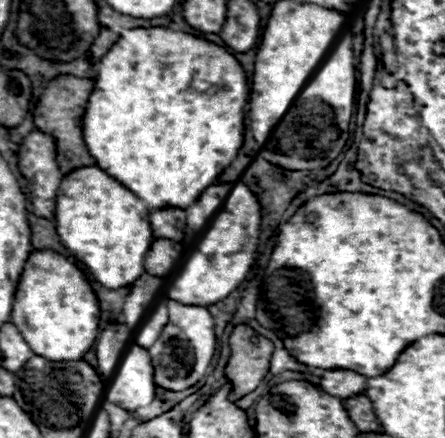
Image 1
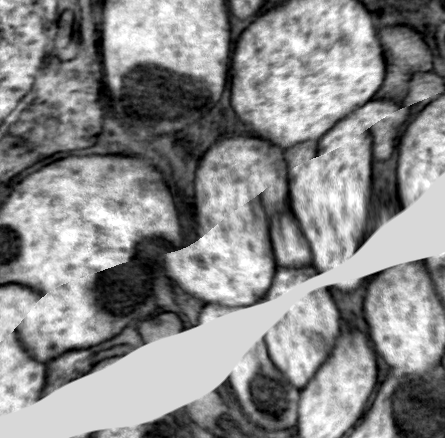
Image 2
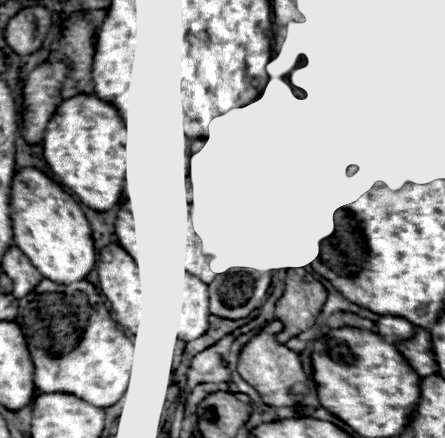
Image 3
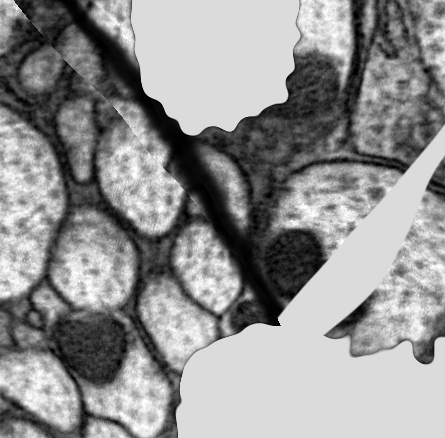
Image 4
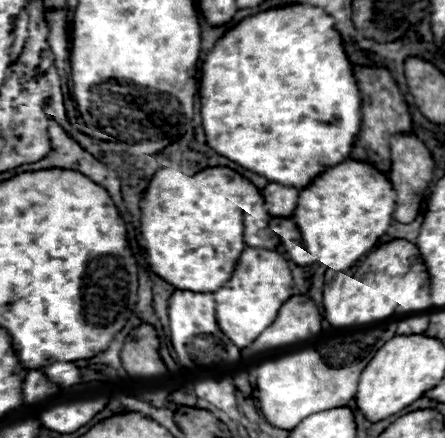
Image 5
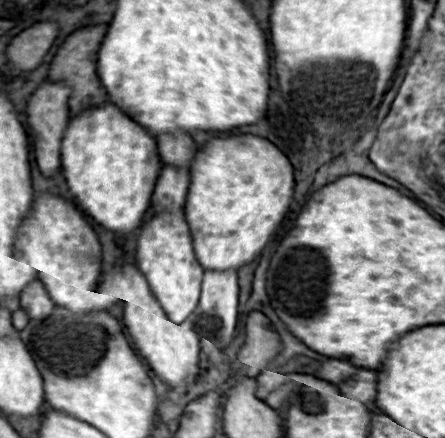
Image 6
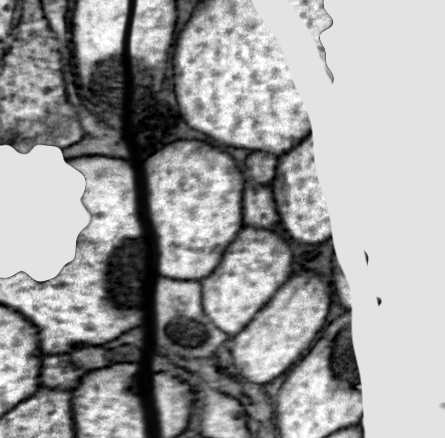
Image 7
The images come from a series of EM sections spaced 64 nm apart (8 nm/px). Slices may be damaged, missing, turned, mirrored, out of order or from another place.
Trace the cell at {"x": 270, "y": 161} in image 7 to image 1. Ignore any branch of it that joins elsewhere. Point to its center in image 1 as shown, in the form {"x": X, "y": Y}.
{"x": 165, "y": 222}

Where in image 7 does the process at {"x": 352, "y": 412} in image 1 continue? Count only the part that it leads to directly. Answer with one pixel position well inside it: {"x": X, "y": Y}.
{"x": 57, "y": 373}

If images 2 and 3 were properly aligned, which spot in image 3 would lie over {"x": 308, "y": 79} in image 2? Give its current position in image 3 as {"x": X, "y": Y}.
{"x": 204, "y": 53}

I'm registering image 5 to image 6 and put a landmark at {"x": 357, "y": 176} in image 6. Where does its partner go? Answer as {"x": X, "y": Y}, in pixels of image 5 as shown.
{"x": 66, "y": 168}

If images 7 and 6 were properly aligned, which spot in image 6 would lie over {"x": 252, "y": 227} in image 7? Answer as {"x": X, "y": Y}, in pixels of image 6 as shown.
{"x": 174, "y": 207}

